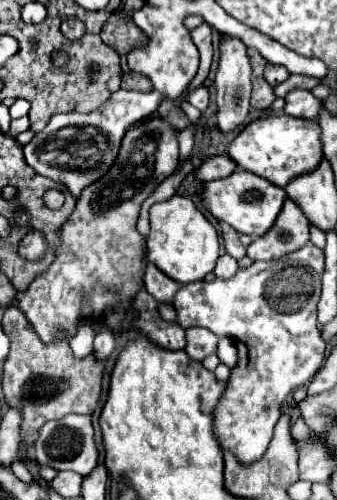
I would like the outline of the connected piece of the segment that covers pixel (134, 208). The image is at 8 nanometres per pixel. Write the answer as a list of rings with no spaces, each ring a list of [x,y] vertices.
[[[156,115],[156,117],[150,117],[150,119],[138,123],[136,127],[132,127],[126,133],[126,137],[122,141],[122,149],[120,149],[118,159],[112,165],[112,169],[102,179],[98,179],[96,183],[92,183],[90,187],[86,187],[82,191],[82,197],[78,199],[74,213],[60,229],[62,245],[58,247],[56,261],[50,265],[50,269],[46,273],[36,277],[34,283],[26,291],[18,293],[18,301],[20,301],[18,307],[24,311],[24,315],[34,325],[36,333],[40,335],[40,339],[44,343],[50,343],[54,339],[58,327],[66,329],[68,337],[74,337],[76,325],[80,319],[94,319],[94,329],[98,331],[102,327],[102,323],[100,323],[102,315],[110,307],[126,309],[126,313],[128,313],[126,327],[128,327],[128,323],[132,319],[132,301],[134,301],[134,295],[144,285],[142,275],[144,275],[144,267],[146,267],[146,263],[142,261],[142,249],[144,249],[146,241],[136,231],[138,211],[140,211],[142,201],[168,175],[172,175],[172,171],[176,169],[176,161],[178,161],[176,129],[170,127],[166,121],[162,121]]]

